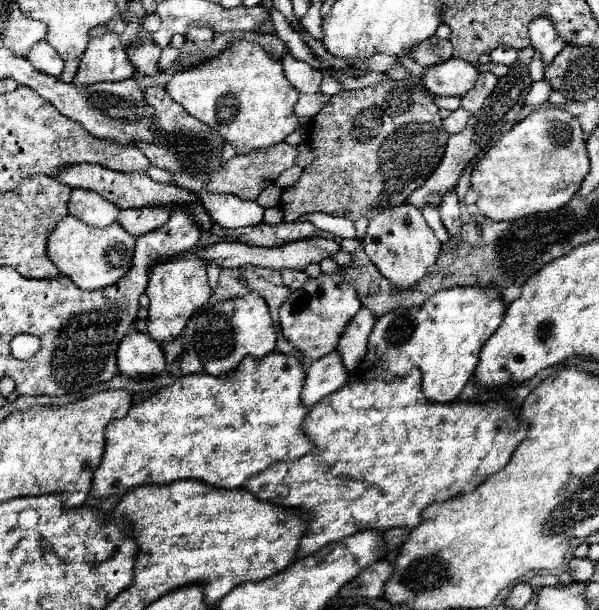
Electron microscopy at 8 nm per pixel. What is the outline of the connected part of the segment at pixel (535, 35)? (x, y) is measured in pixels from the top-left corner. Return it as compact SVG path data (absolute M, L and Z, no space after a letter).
M539 18L537 22L533 22L529 26L529 38L531 38L533 50L539 52L545 66L549 66L553 62L553 58L565 48L565 42L555 32L553 22L545 20L545 18Z

